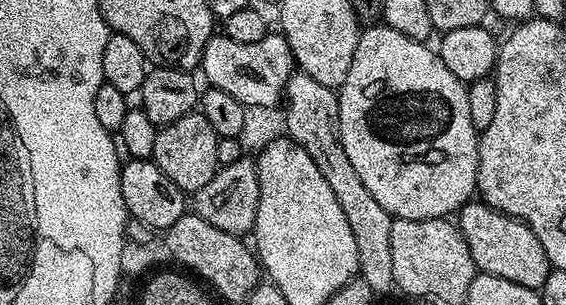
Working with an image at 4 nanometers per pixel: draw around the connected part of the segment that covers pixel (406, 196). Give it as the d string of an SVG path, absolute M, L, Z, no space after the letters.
M369 26L358 35L355 46L355 58L351 58L351 70L347 70L347 82L339 89L339 134L343 142L343 150L347 150L347 158L351 166L355 166L363 186L371 190L375 202L383 206L389 215L398 221L407 220L440 220L452 217L460 212L464 204L470 203L477 192L477 145L479 133L471 122L471 109L467 107L468 87L447 66L443 66L441 57L428 43L407 38L407 34L399 34L399 30L391 30L384 26Z

